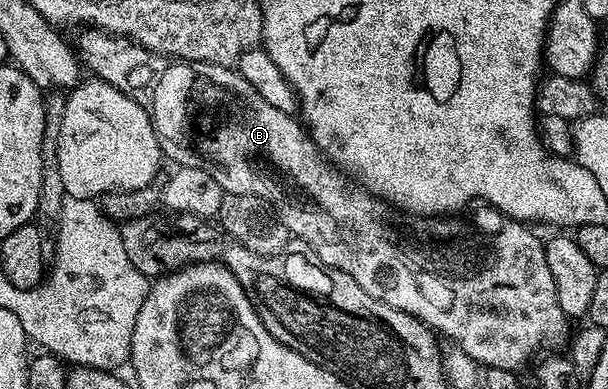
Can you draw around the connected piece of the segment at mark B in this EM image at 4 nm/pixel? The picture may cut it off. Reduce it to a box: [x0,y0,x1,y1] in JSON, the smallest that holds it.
[76,30,572,373]

